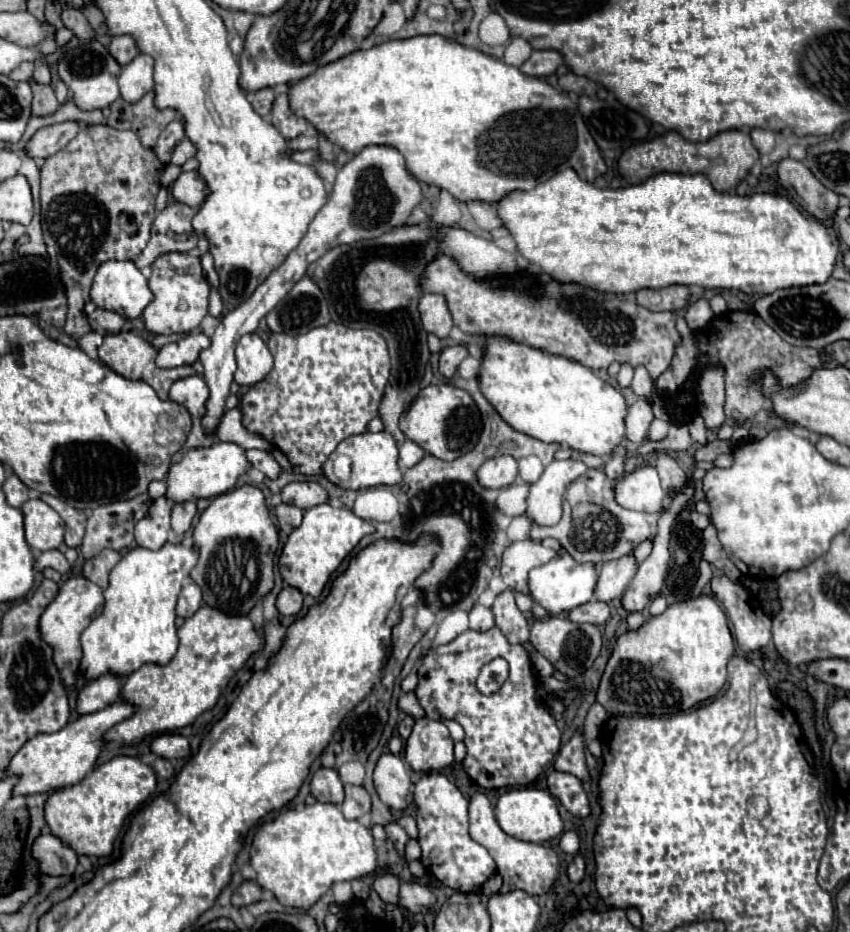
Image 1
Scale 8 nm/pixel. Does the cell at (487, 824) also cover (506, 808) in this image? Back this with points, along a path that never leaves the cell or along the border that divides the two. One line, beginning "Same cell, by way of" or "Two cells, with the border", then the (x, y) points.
Two cells, with the border (494, 806), (497, 822), (509, 836), (535, 844), (551, 844)

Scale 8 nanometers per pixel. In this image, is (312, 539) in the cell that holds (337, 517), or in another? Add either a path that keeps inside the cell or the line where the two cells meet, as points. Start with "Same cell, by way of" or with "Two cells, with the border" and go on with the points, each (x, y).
Same cell, by way of (314, 521)

